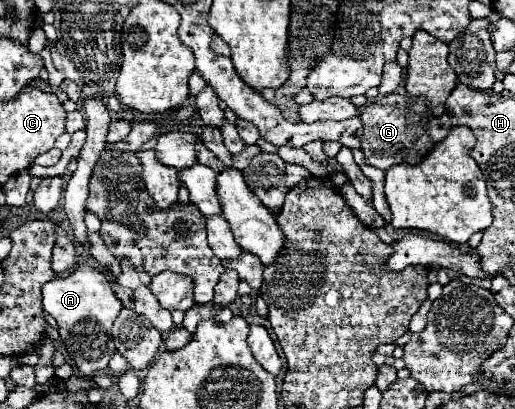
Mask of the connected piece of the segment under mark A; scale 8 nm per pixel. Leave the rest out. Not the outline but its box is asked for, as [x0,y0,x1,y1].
[43,265,121,379]

